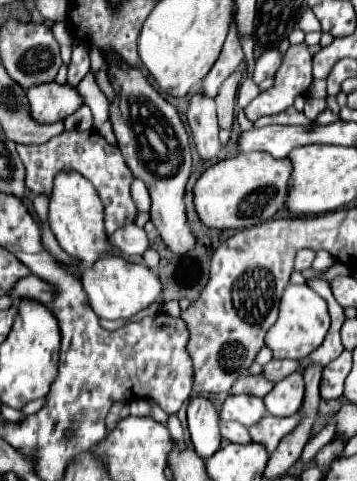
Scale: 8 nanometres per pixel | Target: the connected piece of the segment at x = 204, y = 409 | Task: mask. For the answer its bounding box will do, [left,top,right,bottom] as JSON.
[188,395,220,459]

